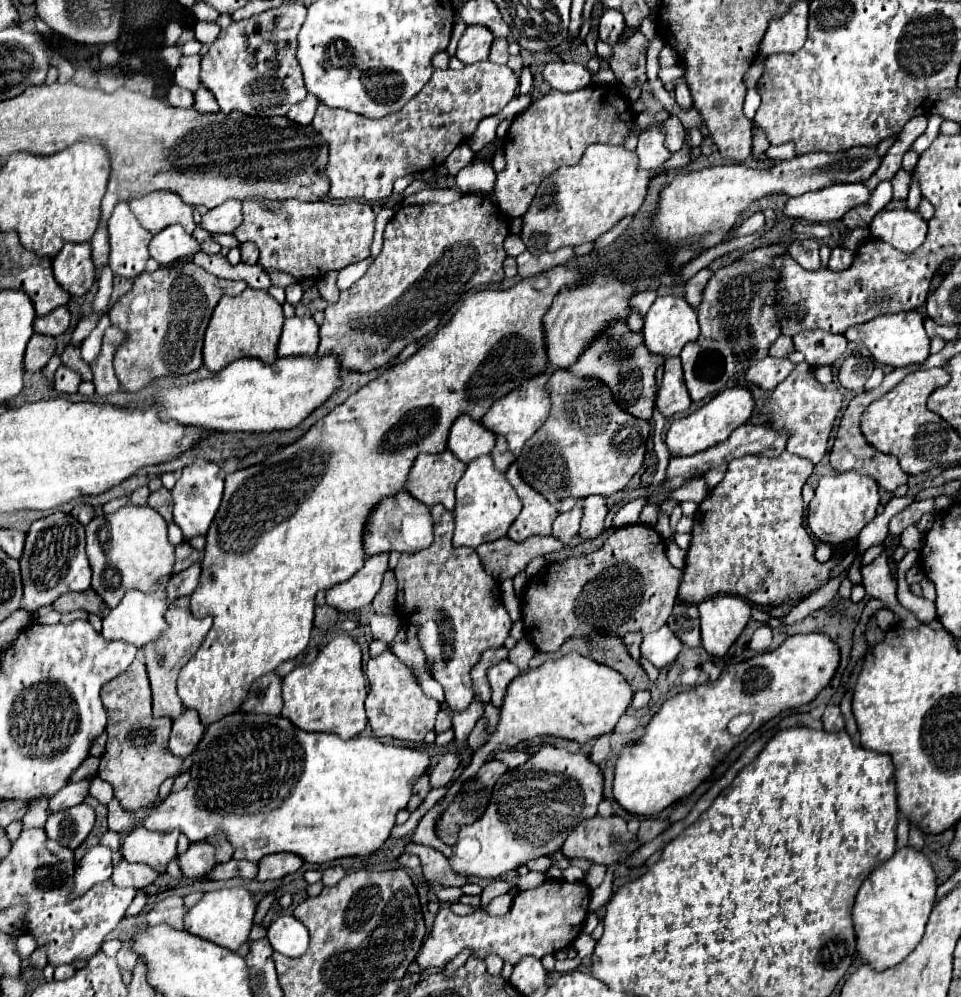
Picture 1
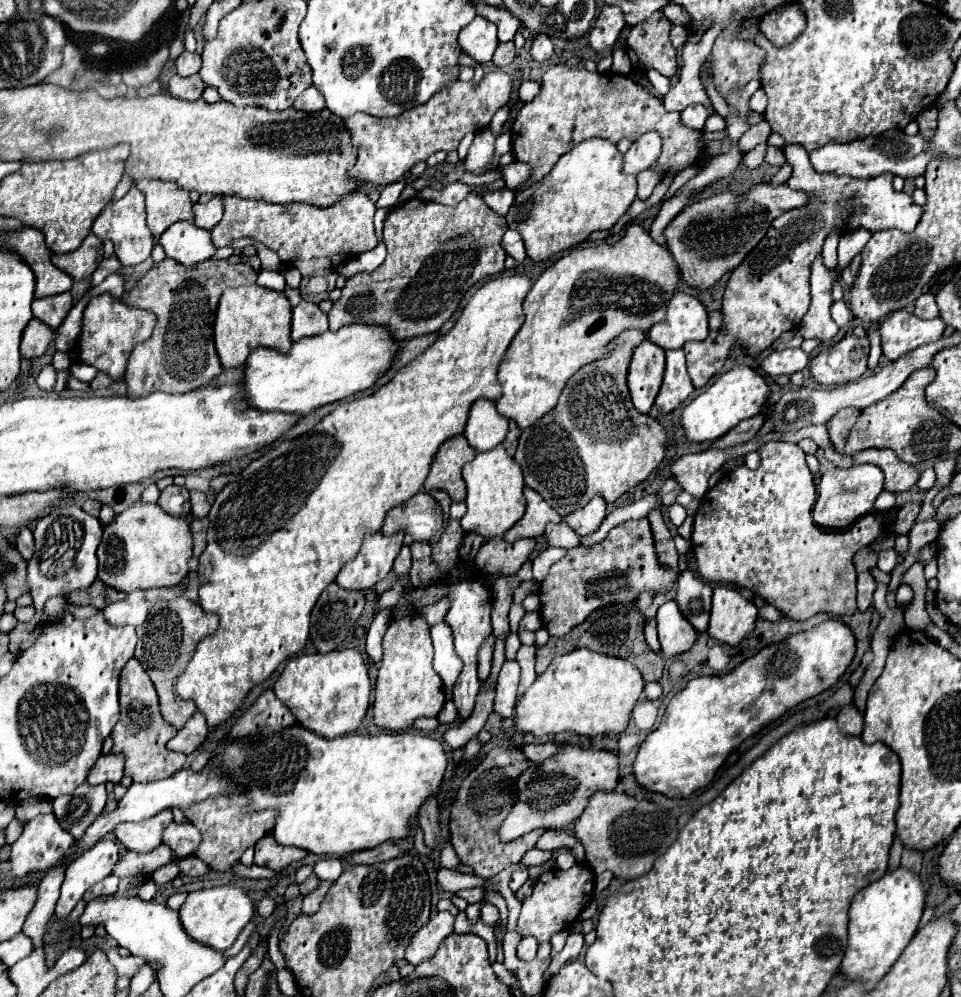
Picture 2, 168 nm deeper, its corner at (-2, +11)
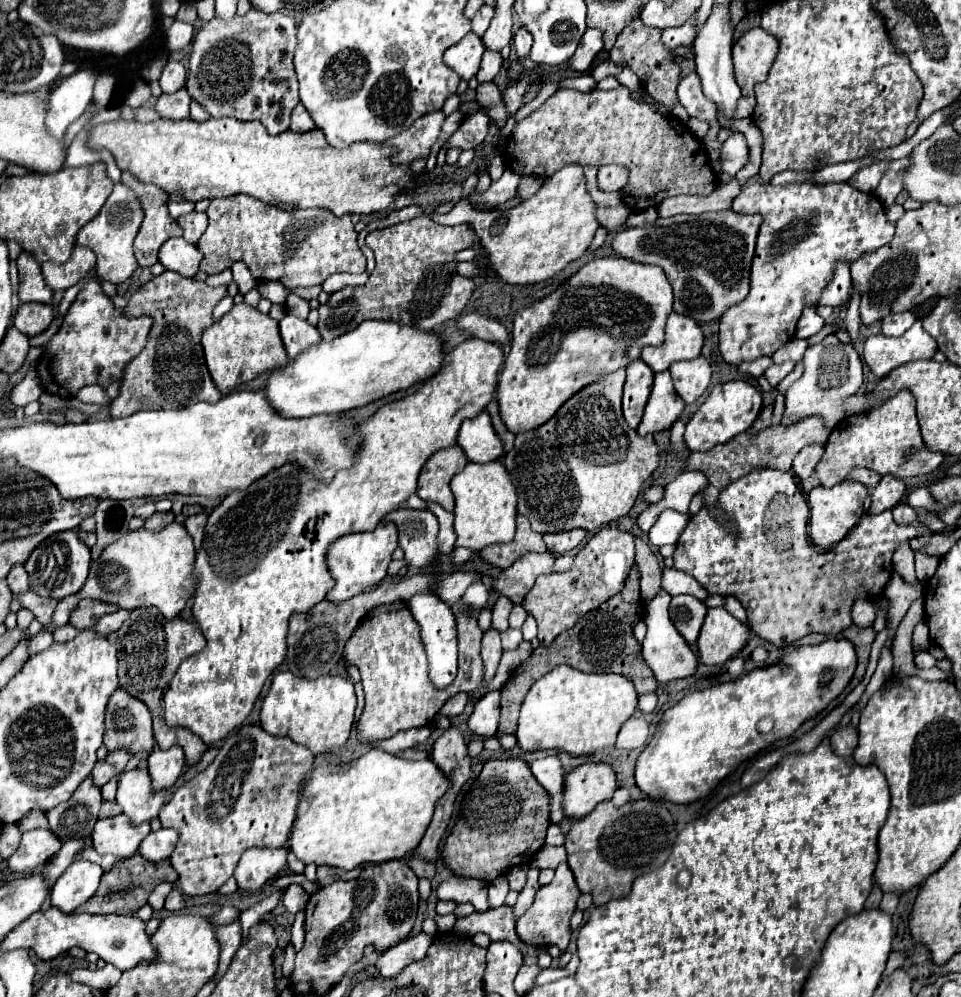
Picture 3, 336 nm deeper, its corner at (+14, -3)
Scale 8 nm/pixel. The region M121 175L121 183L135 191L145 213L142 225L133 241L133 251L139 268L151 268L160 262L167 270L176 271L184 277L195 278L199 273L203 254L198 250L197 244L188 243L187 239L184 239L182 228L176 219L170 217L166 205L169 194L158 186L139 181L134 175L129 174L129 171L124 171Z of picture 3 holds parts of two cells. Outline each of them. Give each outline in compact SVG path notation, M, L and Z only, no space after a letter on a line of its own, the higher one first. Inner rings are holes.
M129 171L122 172L121 183L130 189L133 189L139 197L141 207L144 210L145 217L142 220L142 225L133 241L133 251L135 260L139 268L151 268L152 265L159 262L159 252L164 243L171 238L183 236L183 230L178 225L176 219L170 217L166 203L169 200L169 194L161 190L158 186L152 186L150 183L143 183L139 181L134 175L129 174Z
M183 236L171 238L161 247L159 262L167 270L176 271L177 274L188 278L195 278L199 273L203 254L198 250L197 244L188 243Z

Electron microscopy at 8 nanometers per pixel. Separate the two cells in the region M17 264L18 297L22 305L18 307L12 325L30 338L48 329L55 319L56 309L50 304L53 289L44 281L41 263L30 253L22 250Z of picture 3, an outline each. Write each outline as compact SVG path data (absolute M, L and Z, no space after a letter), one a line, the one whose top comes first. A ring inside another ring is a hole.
M21 251L17 258L18 264L18 297L21 303L48 303L52 298L53 289L48 287L41 273L41 263L30 253Z
M22 303L16 311L12 325L30 338L48 329L55 319L55 312L56 309L48 303Z

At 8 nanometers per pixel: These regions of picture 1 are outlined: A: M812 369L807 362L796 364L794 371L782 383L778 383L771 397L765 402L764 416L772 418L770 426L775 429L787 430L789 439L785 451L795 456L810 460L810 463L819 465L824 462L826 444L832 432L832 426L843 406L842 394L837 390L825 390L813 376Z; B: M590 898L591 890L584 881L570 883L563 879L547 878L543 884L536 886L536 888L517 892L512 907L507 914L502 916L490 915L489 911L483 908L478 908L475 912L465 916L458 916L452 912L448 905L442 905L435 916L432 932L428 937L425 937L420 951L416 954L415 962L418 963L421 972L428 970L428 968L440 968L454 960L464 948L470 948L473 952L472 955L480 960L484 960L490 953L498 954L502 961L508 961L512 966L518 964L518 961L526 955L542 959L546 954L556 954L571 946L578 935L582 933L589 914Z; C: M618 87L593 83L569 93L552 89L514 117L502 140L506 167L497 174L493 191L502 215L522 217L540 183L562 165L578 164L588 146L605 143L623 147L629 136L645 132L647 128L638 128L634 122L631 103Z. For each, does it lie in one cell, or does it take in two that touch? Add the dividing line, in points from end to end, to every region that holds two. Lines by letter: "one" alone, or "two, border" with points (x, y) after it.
A: one
B: one
C: one

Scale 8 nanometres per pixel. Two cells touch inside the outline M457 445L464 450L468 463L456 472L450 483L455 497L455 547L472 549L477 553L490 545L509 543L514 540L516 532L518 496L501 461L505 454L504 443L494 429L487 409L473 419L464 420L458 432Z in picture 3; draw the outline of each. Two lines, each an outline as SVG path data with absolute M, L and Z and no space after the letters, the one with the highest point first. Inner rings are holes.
M487 409L480 411L480 414L475 415L473 419L464 420L458 432L457 445L464 450L468 462L473 463L486 463L501 460L505 454L504 443L494 429Z
M501 460L486 463L468 462L457 471L450 483L455 497L455 547L472 549L476 553L490 545L514 540L518 496L512 479Z

